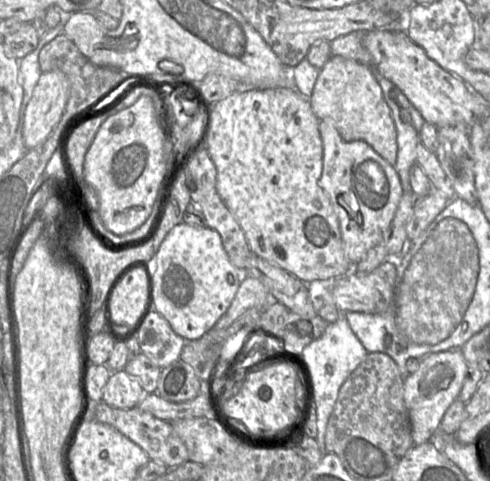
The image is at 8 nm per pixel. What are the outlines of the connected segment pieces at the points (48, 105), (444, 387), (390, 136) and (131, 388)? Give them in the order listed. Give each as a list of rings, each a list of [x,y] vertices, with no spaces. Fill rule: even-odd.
[[[62,71],[42,72],[24,113],[26,149],[35,148],[50,135],[65,110],[69,90],[69,80]]]
[[[452,349],[425,356],[420,361],[419,368],[404,378],[404,403],[414,445],[429,441],[439,430],[444,413],[459,396],[467,370],[468,363],[460,349]]]
[[[331,56],[320,69],[312,95],[312,110],[319,120],[329,120],[345,141],[361,140],[370,145],[390,165],[396,164],[397,133],[382,89],[371,70],[362,63]]]
[[[112,371],[103,388],[102,401],[112,408],[130,409],[138,405],[146,392],[138,379],[126,371]]]

